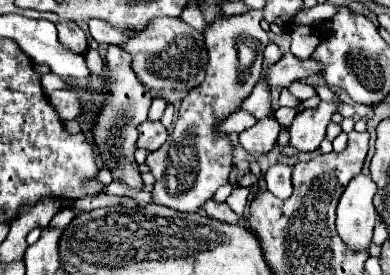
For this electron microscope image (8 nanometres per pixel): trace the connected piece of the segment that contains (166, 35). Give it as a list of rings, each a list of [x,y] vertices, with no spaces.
[[[155,18],[145,30],[137,32],[123,48],[133,56],[133,68],[149,90],[193,90],[205,78],[207,48],[199,30],[181,18]]]

